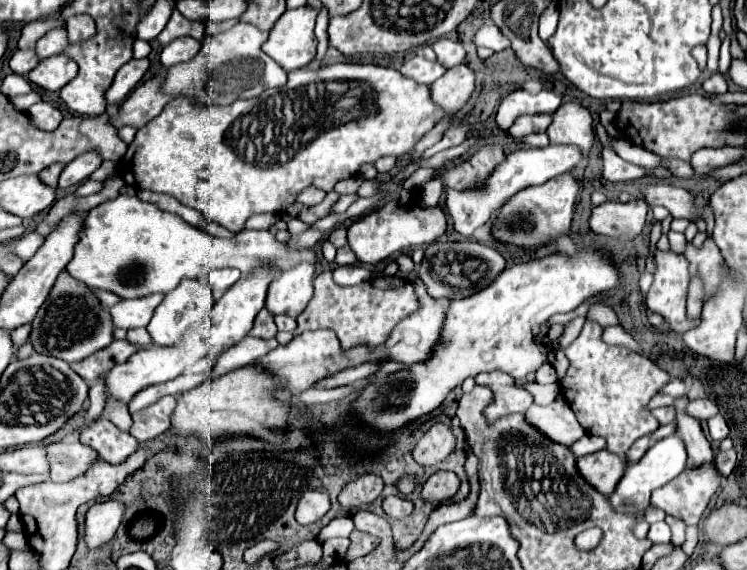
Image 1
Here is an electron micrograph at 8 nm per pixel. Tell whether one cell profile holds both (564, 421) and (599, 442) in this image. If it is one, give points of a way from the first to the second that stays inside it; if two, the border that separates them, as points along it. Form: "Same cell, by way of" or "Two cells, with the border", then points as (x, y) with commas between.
Two cells, with the border (569, 448), (571, 445), (573, 445), (575, 441), (578, 441), (579, 439), (581, 439), (581, 437), (584, 437), (586, 434)

